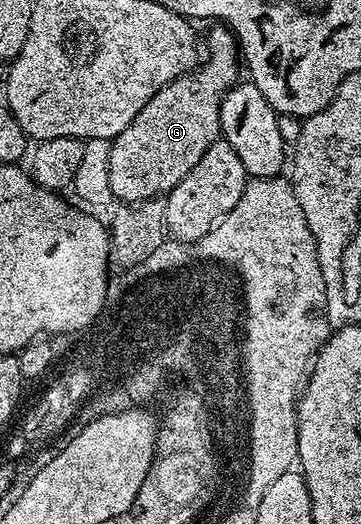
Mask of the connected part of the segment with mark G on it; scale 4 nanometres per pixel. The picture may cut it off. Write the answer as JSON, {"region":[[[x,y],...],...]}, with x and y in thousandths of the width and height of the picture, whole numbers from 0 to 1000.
{"region":[[[604,46],[590,53],[596,57],[565,73],[568,111],[557,124],[435,172],[410,191],[410,198],[388,206],[366,237],[355,237],[343,252],[310,265],[296,317],[299,351],[330,387],[363,389],[468,370],[476,357],[499,351],[510,336],[521,336],[521,328],[546,313],[573,282],[590,271],[607,269],[604,200],[615,195],[615,185],[662,155],[665,97],[659,74],[634,50]]]}

